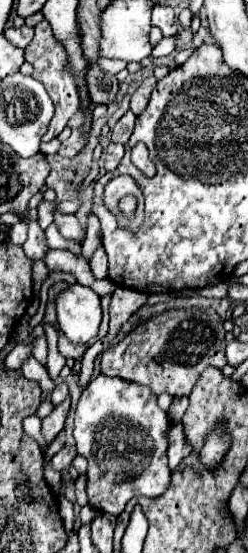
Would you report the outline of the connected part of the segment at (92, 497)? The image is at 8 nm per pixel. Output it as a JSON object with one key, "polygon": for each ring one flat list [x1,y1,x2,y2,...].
{"polygon":[[102,374,88,384,74,414,74,440,78,454,88,460,86,492,94,510,118,516,130,498,156,498,168,490,168,428,168,414,158,408,150,388]]}

